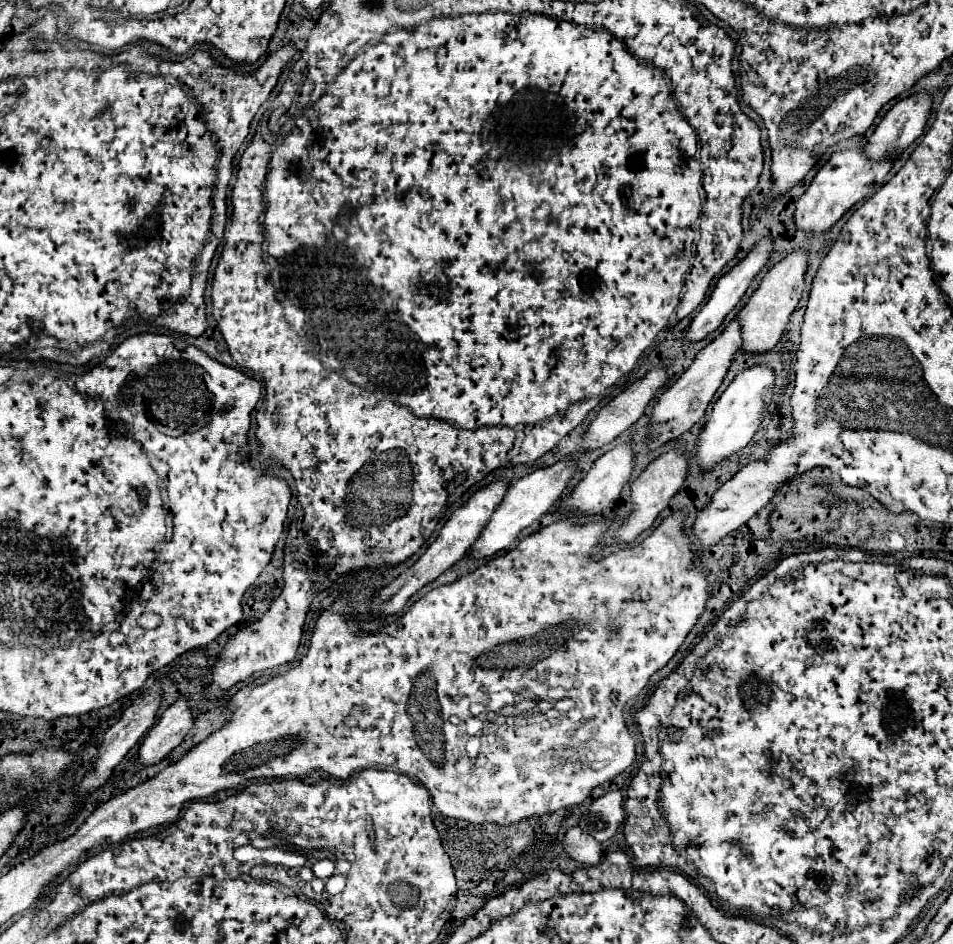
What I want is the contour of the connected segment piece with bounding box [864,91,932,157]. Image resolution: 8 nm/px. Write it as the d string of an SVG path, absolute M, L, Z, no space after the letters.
M926 91L896 101L886 117L878 123L874 135L864 147L866 155L882 157L892 149L906 149L924 131L932 111L932 97Z

